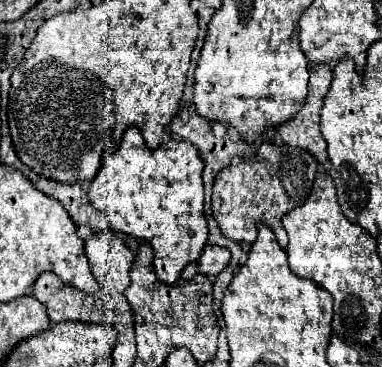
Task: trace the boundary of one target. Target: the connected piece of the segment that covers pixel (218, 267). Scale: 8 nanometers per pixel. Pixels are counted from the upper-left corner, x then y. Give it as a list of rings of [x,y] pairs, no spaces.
[[[205,245],[201,257],[197,261],[191,261],[181,277],[183,279],[193,279],[195,273],[203,273],[203,275],[209,275],[209,277],[215,277],[219,271],[223,271],[227,265],[229,265],[229,259],[231,259],[231,253],[227,247],[219,247],[219,245]]]

